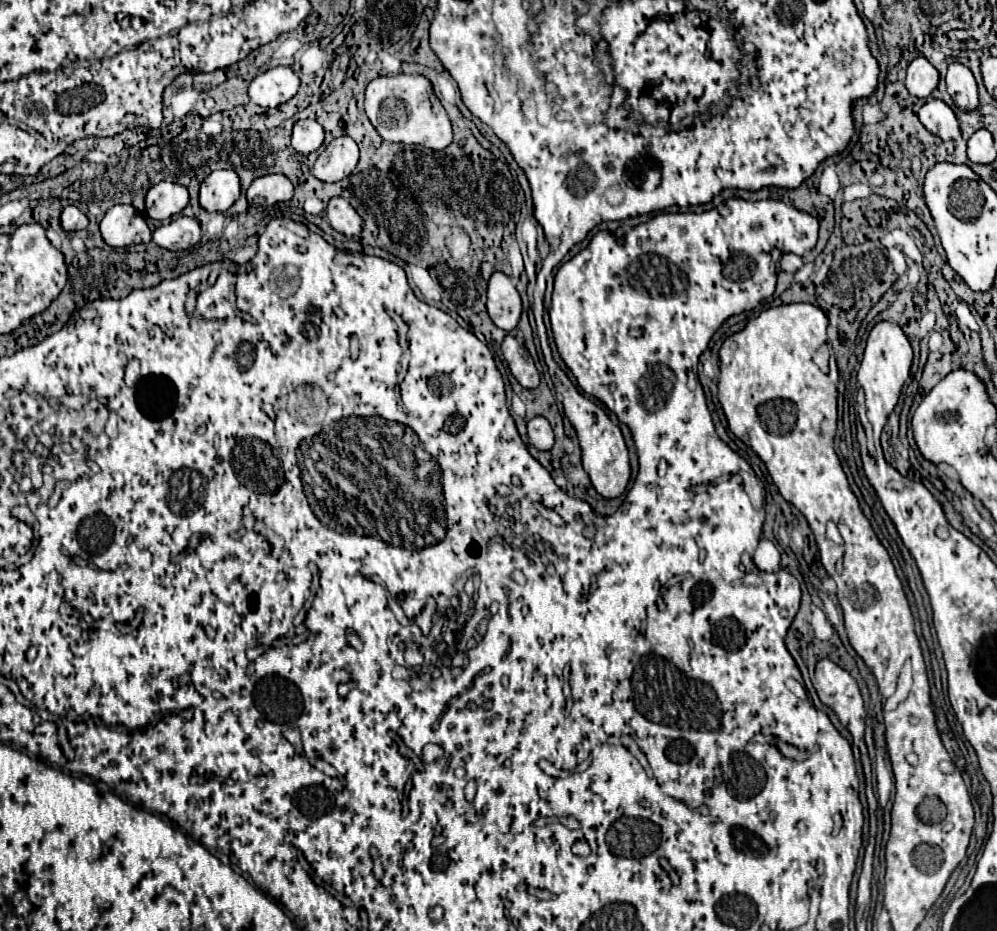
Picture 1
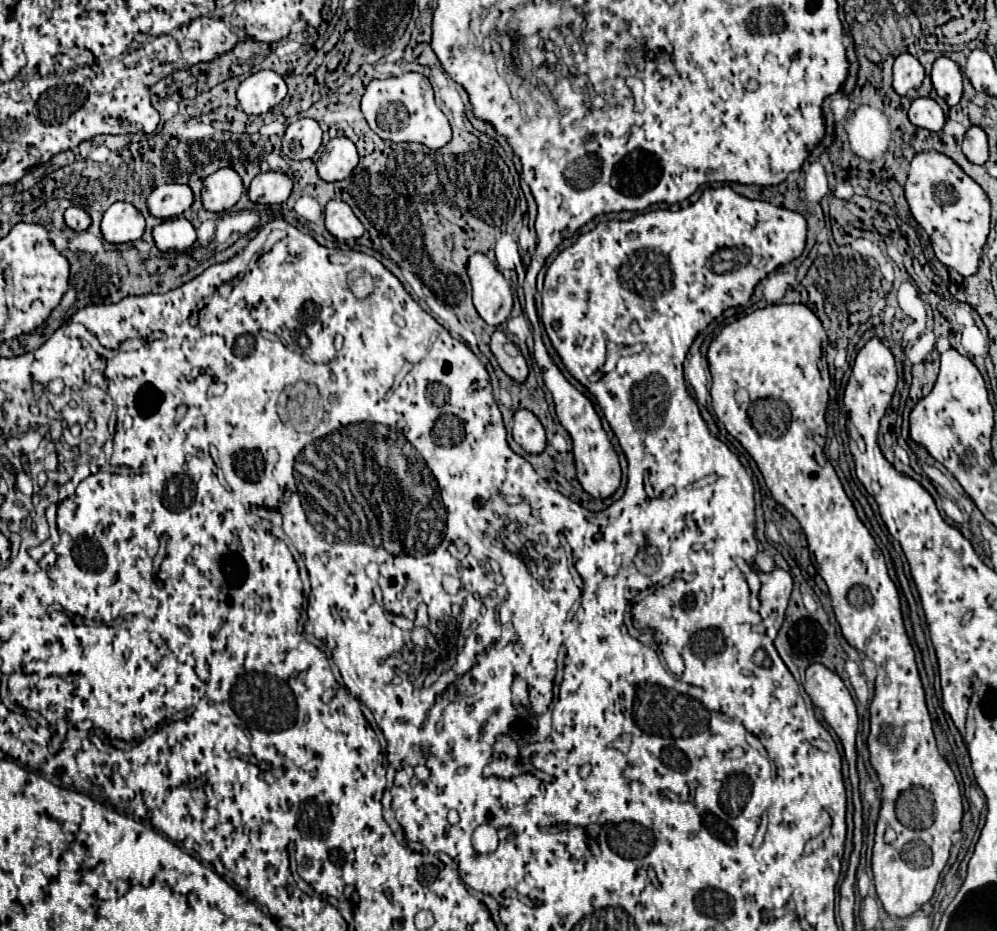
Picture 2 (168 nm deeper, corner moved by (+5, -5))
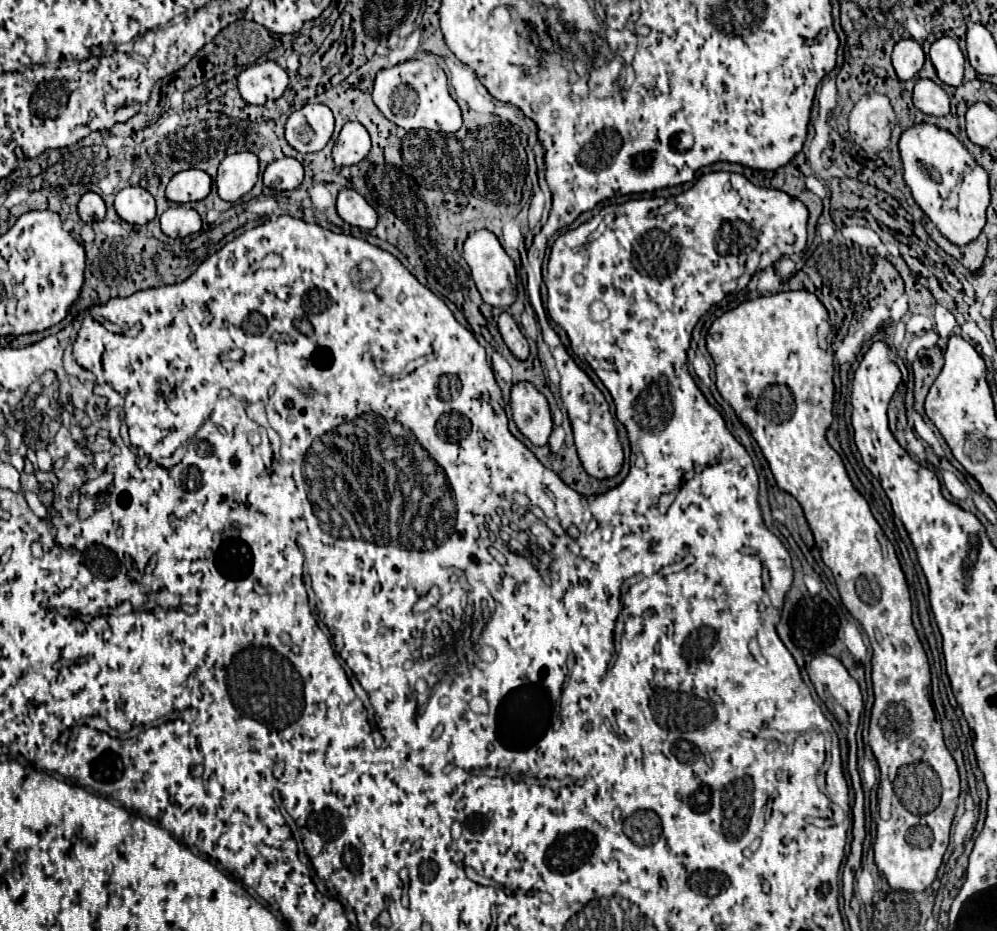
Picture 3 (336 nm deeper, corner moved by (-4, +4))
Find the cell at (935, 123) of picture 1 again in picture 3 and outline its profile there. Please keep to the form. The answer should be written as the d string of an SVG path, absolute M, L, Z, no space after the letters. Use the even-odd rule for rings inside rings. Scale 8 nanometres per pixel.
M917 80L913 90L913 104L917 110L933 116L947 116L949 114L949 96L945 90L935 84L933 80Z

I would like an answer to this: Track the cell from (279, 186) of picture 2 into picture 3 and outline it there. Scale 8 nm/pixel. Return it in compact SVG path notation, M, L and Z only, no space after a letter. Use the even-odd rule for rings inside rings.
M295 158L275 160L265 168L263 182L273 190L295 190L303 182L303 166Z

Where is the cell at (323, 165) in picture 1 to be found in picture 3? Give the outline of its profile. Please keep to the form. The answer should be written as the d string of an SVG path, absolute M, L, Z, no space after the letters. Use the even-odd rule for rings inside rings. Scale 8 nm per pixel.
M347 122L335 140L333 162L337 168L359 164L371 150L369 132L359 122Z

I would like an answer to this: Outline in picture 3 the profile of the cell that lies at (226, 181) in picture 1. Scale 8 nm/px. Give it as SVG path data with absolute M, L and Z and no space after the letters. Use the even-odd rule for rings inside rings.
M237 152L227 156L219 164L219 172L215 180L219 196L227 202L239 200L247 192L251 192L251 188L257 182L257 174L259 174L259 160L255 154Z

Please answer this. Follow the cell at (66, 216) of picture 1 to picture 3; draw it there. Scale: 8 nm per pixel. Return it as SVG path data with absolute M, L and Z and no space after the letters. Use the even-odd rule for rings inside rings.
M95 192L83 194L79 200L79 216L87 224L103 220L105 218L105 202L101 200L101 196Z

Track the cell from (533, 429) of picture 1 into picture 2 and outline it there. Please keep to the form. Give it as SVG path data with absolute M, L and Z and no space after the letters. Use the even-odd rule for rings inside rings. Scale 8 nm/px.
M528 409L514 411L514 441L528 453L542 453L546 447L546 433L538 417Z

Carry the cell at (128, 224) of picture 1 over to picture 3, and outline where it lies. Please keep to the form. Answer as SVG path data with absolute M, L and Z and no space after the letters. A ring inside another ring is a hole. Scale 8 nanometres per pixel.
M129 186L115 196L115 210L121 220L143 226L155 218L155 200L145 188Z

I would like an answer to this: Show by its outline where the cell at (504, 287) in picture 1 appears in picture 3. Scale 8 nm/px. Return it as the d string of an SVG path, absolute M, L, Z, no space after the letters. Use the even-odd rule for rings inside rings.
M481 230L481 232L471 234L465 240L465 246L463 246L463 258L471 268L471 278L475 280L481 298L489 306L505 310L507 306L511 306L515 302L515 296L517 296L517 270L515 270L513 260L501 248L497 236L493 236L493 232Z

